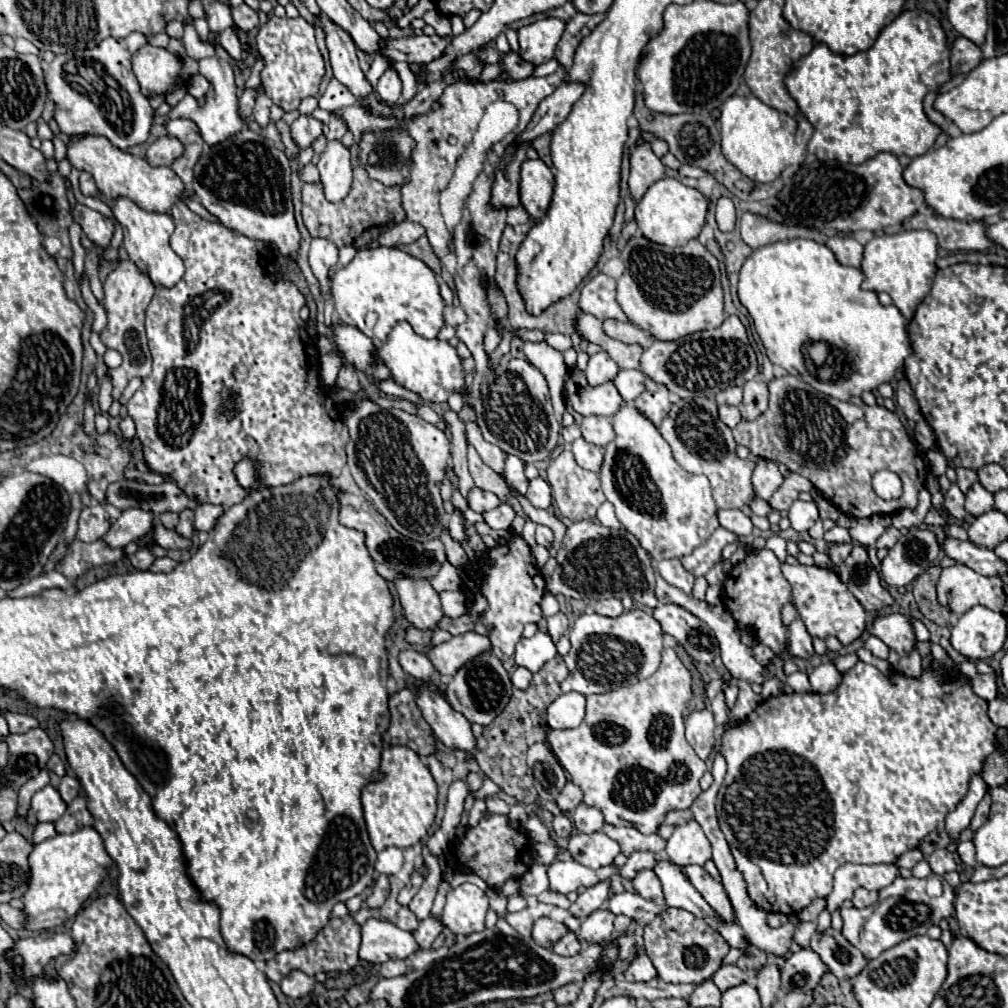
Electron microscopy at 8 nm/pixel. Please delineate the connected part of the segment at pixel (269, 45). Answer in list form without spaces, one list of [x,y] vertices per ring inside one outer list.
[[[272,16],[268,18],[266,24],[258,28],[256,40],[254,40],[256,56],[264,62],[264,68],[260,72],[262,88],[266,96],[284,108],[286,112],[296,110],[302,98],[316,96],[320,82],[326,74],[322,54],[316,46],[316,36],[314,36],[314,26],[306,22],[302,16],[298,18],[278,18]]]

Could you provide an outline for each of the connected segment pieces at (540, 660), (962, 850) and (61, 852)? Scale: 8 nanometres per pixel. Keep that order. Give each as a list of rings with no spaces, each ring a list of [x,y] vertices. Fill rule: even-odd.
[[[536,632],[532,638],[520,638],[516,644],[516,666],[524,666],[530,672],[538,672],[548,660],[556,656],[556,644],[548,632]]]
[[[960,842],[958,844],[958,854],[960,854],[960,858],[966,866],[978,866],[978,862],[974,858],[974,844],[972,842]]]
[[[82,828],[72,834],[56,834],[42,844],[36,844],[30,862],[30,882],[28,890],[22,896],[24,908],[24,928],[30,932],[50,930],[76,916],[84,900],[98,888],[106,876],[106,866],[110,856],[104,850],[104,842],[94,828]],[[64,916],[64,920],[60,918]]]

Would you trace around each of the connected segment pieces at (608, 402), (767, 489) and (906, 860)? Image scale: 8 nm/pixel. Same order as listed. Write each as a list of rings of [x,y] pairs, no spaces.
[[[576,366],[570,368],[570,372],[566,374],[564,400],[568,406],[574,408],[574,412],[582,416],[590,416],[590,414],[612,416],[624,402],[622,396],[618,400],[618,390],[612,382],[592,388],[586,380],[586,374]]]
[[[760,460],[756,464],[754,476],[752,476],[752,484],[754,484],[754,494],[762,500],[770,500],[772,492],[782,484],[784,476],[780,474],[778,466],[770,460]]]
[[[915,848],[902,854],[895,864],[899,868],[912,869],[922,859],[924,859],[922,852],[918,848]]]

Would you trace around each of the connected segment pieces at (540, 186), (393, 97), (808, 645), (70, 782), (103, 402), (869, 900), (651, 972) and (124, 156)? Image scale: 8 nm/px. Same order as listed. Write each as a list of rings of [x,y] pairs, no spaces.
[[[524,160],[520,178],[520,202],[532,218],[542,218],[554,188],[552,170],[540,160]]]
[[[388,68],[388,70],[382,74],[382,78],[378,80],[376,92],[380,94],[380,98],[382,98],[384,102],[396,104],[398,98],[400,98],[400,90],[402,90],[402,84],[400,84],[398,74],[396,74],[392,68]]]
[[[800,618],[790,624],[790,654],[796,658],[810,658],[814,654],[812,638]]]
[[[64,776],[62,782],[60,782],[60,786],[58,786],[58,792],[60,792],[64,804],[70,804],[80,794],[80,784],[72,776]]]
[[[106,374],[106,376],[102,378],[102,382],[100,382],[98,410],[100,410],[102,414],[106,414],[106,412],[110,410],[110,406],[112,406],[112,380],[110,380],[110,376]]]
[[[858,888],[858,890],[854,892],[852,904],[854,904],[854,908],[866,908],[866,906],[872,906],[876,900],[878,900],[878,892],[876,892],[876,890]]]
[[[638,954],[638,956],[630,962],[630,966],[626,968],[624,978],[626,978],[628,982],[646,982],[646,980],[656,978],[656,968],[652,966],[652,962],[650,962],[650,958],[648,958],[646,954]]]
[[[82,134],[72,136],[70,144],[66,144],[66,156],[76,170],[90,172],[96,180],[98,190],[108,198],[114,200],[118,196],[130,198],[134,204],[138,204],[142,210],[154,210],[154,212],[168,212],[170,206],[184,198],[190,190],[178,180],[178,176],[168,166],[150,166],[144,158],[132,156],[116,146],[110,144],[104,136],[94,134]]]

